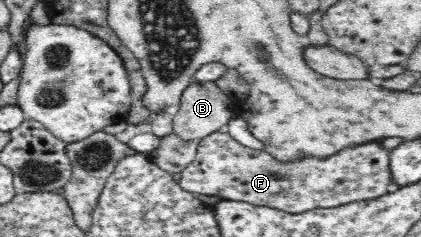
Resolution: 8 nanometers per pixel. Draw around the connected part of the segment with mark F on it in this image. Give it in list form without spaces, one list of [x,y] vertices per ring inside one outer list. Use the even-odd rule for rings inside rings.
[[[216,131],[208,136],[204,137],[199,141],[198,150],[196,152],[195,159],[181,172],[182,179],[179,185],[186,191],[196,196],[206,195],[206,196],[218,196],[222,198],[223,201],[241,201],[248,202],[255,206],[268,206],[274,209],[280,209],[286,213],[299,214],[307,212],[313,209],[334,209],[336,206],[343,206],[352,202],[366,202],[366,200],[376,200],[376,198],[382,198],[385,194],[394,192],[398,186],[393,181],[392,171],[390,170],[390,155],[391,150],[388,150],[382,145],[381,141],[372,141],[356,146],[348,146],[332,154],[332,156],[326,156],[326,158],[318,158],[317,156],[298,156],[296,160],[288,160],[288,162],[280,162],[277,158],[274,158],[268,151],[260,151],[248,148],[241,145],[237,140],[234,140],[232,136],[228,133],[222,133]]]

